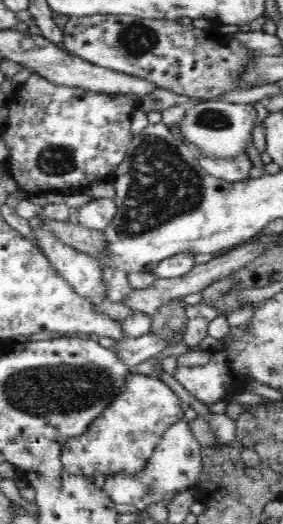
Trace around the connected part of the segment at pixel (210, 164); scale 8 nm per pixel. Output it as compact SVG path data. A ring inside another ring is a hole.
M188 143L188 145L192 147L200 167L206 173L230 182L249 179L248 175L250 175L253 164L250 162L247 153L240 153L234 159L214 159L213 157L206 157L201 149L197 149L195 145L191 145L191 143Z

